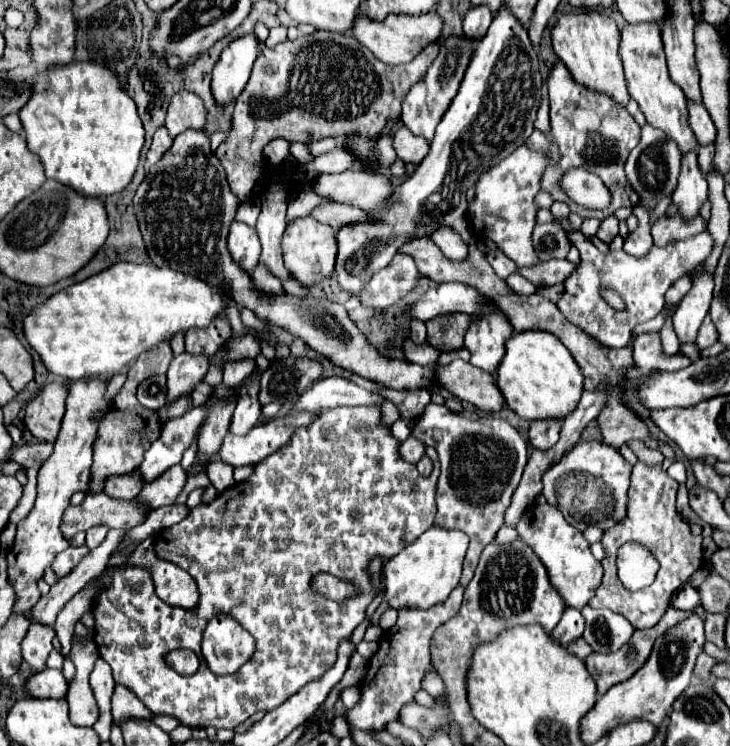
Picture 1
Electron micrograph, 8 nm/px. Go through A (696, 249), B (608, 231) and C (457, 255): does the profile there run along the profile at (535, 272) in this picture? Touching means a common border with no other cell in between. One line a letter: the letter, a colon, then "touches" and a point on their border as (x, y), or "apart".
A: touches (570, 274)
B: apart
C: apart

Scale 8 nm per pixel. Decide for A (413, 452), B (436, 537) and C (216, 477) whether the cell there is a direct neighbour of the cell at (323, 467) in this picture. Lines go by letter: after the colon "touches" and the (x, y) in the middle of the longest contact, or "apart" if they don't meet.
A: touches (401, 457)
B: touches (410, 543)
C: touches (228, 488)

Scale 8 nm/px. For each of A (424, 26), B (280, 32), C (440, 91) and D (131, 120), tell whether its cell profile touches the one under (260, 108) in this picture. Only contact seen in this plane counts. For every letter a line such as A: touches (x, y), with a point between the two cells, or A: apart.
A: touches (380, 59)
B: touches (274, 45)
C: touches (419, 81)
D: apart

